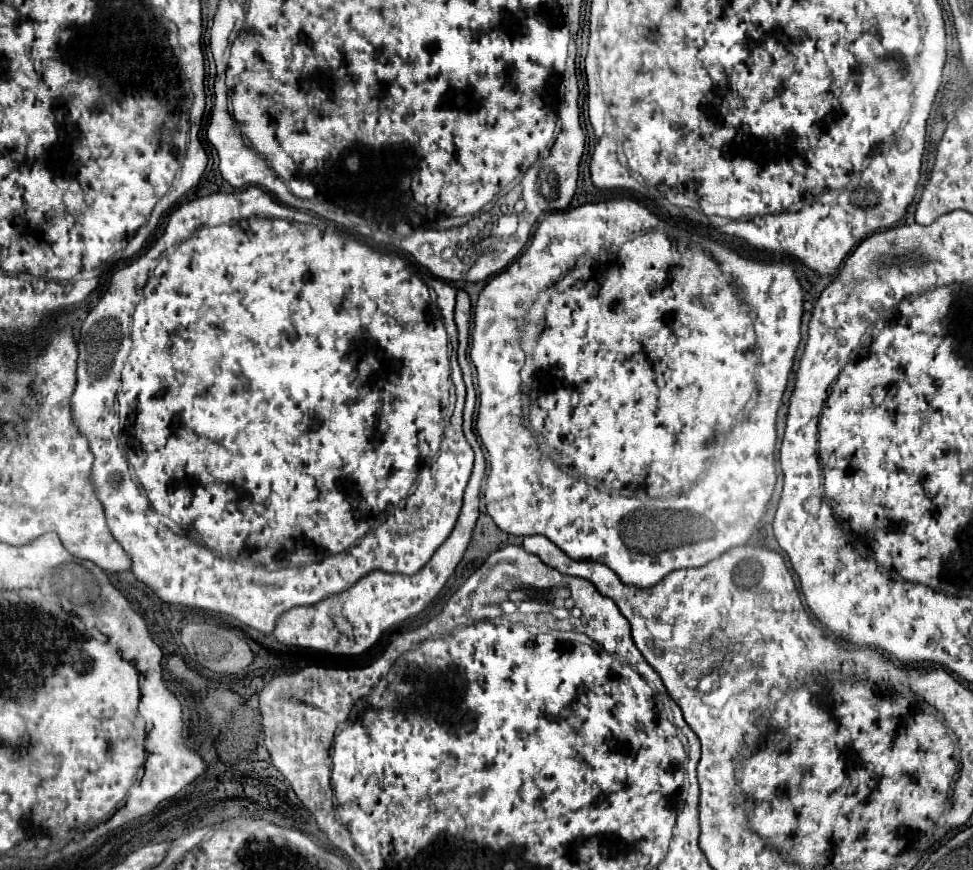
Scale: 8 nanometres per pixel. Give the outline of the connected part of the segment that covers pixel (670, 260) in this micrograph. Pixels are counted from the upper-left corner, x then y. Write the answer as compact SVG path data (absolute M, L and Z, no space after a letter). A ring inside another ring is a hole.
M615 198L615 200L607 200L607 202L595 202L595 204L583 204L579 208L573 208L573 210L563 210L563 212L549 212L541 224L537 226L537 232L533 234L533 237L524 250L524 252L515 260L513 264L509 264L503 272L499 272L497 276L493 276L487 286L481 290L479 294L479 300L477 300L477 306L475 306L475 328L473 328L473 336L471 336L471 350L469 350L469 356L473 360L476 368L476 381L477 390L479 393L479 412L477 412L477 422L475 422L475 430L477 434L481 436L481 442L485 444L489 456L491 456L491 472L487 476L487 484L485 484L485 500L487 500L487 512L489 516L495 520L495 524L507 532L507 534L515 534L515 536L531 536L531 534L541 534L541 536L547 536L551 542L555 542L569 558L573 560L593 560L593 562L601 562L605 566L609 566L625 584L633 584L633 586L639 586L639 588L651 588L655 586L657 582L661 582L669 572L673 570L679 570L679 568L699 568L699 566L705 566L707 562L719 558L721 554L725 554L729 548L735 548L735 546L743 546L749 536L751 536L751 530L753 526L761 520L761 516L765 514L767 510L767 502L771 499L771 492L773 492L773 486L775 486L775 458L773 458L773 452L775 452L775 445L777 441L776 433L776 419L777 412L781 405L782 396L785 392L785 386L787 386L787 380L789 380L789 372L791 372L791 366L793 366L793 358L795 358L795 352L797 352L797 346L799 346L799 324L801 324L801 314L803 314L803 294L801 294L801 286L799 286L799 280L793 272L793 268L789 264L781 264L781 262L759 262L759 260L749 260L749 258L743 258L739 254L735 254L731 248L723 246L723 244L717 244L713 242L713 258L703 252L703 248L699 248L697 244L687 244L687 246L679 246L675 244L671 238L667 238L667 234L661 230L655 230L659 226L659 218L652 212L649 212L645 206L641 206L639 202L631 200L631 198ZM537 370L541 370L543 374L547 374L549 380L553 380L552 393L541 392L531 408L529 408L529 418L523 416L523 394L521 394L521 376L531 376L531 389L533 384L533 376ZM725 434L749 434L749 438L741 438L741 446L745 446L745 450L721 450L721 454L717 454L717 450L713 450L715 444L721 444ZM609 490L633 490L631 496L625 496L625 494L617 494L617 492L609 492Z

